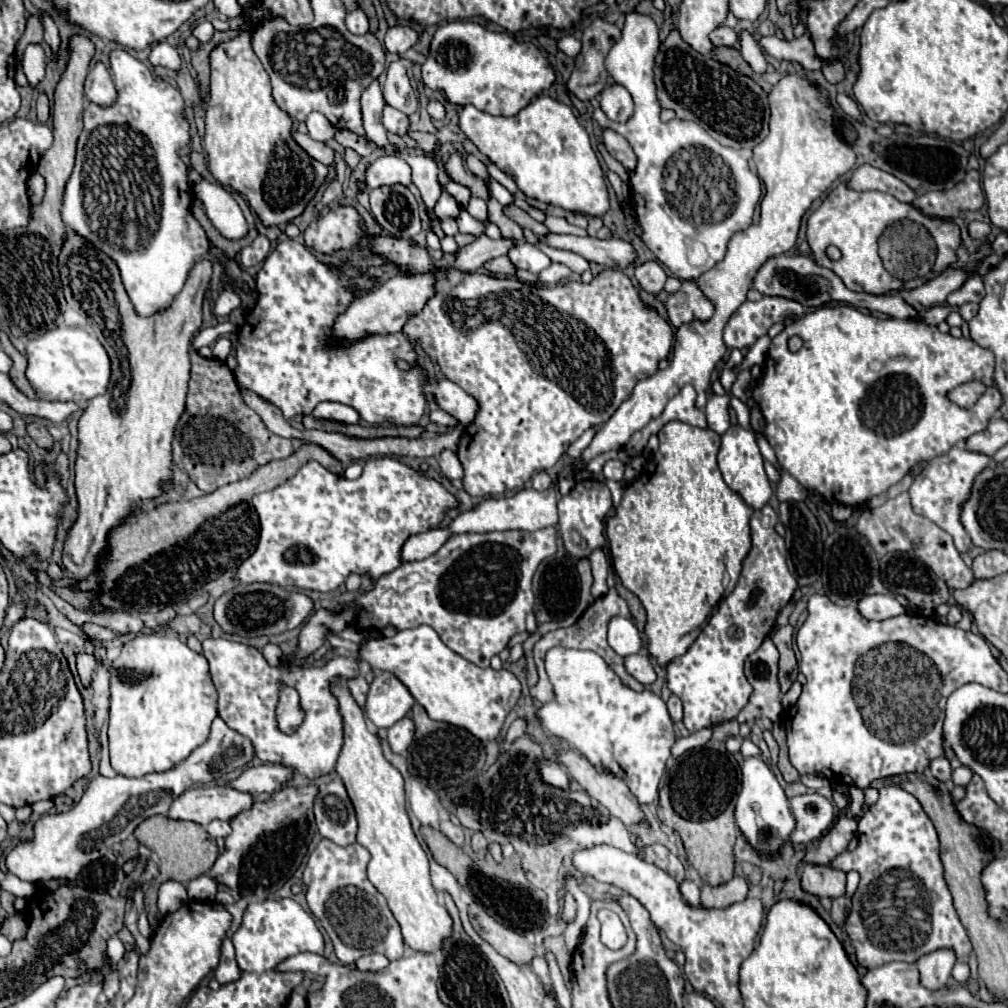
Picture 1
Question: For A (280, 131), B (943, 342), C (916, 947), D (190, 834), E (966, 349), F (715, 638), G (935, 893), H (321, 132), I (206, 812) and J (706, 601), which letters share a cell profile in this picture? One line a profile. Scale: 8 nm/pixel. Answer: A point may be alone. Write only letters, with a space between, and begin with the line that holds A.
A
B E
C G
D
F
H
I
J

